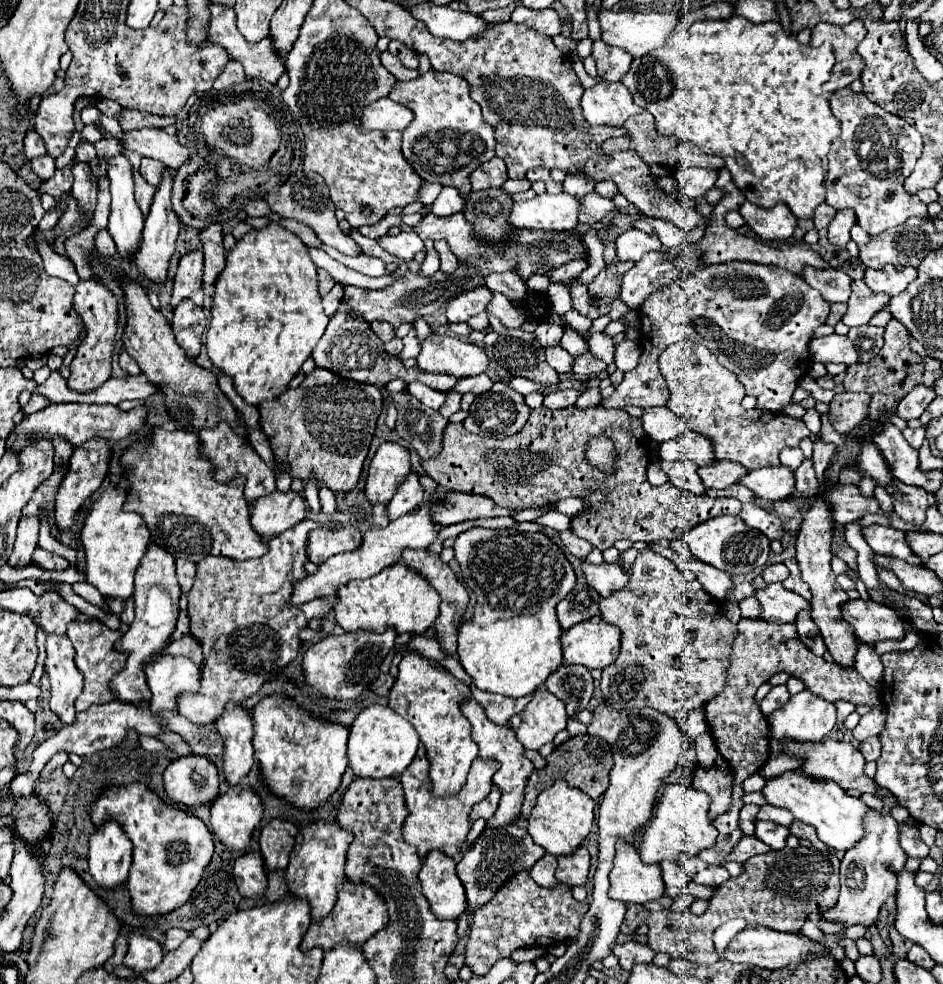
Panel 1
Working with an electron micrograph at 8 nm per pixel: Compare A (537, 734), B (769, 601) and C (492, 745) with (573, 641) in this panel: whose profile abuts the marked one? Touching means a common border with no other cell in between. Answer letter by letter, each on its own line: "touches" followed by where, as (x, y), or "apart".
A: apart
B: apart
C: apart

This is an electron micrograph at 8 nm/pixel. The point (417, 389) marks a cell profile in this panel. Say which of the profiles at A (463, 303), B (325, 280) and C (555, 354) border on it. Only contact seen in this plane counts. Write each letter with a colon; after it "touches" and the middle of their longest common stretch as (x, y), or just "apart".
A: apart
B: apart
C: apart

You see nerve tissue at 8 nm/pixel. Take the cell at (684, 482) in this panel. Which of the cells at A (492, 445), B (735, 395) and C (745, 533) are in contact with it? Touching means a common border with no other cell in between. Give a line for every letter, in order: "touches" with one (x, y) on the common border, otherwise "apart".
A: touches (685, 489)
B: apart
C: apart

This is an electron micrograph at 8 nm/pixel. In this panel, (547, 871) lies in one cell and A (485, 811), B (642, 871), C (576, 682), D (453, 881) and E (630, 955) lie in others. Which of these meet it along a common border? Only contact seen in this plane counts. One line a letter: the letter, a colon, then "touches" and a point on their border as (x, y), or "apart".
A: apart
B: apart
C: apart
D: apart
E: apart

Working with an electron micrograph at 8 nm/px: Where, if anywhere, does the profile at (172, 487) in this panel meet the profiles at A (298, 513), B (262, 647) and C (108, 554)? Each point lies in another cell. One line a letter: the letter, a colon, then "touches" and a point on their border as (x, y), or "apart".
A: touches (252, 526)
B: touches (237, 559)
C: touches (136, 513)

